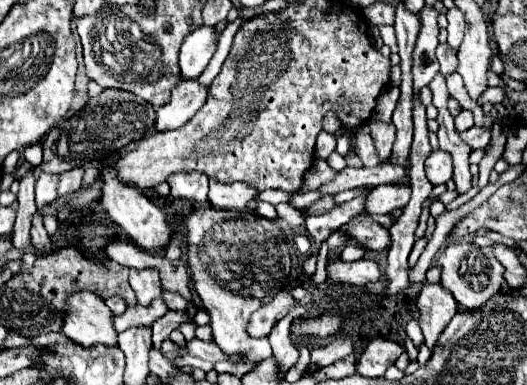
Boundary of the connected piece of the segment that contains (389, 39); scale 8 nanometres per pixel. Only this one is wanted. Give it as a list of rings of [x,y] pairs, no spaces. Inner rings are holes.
[[[385,25],[385,27],[377,27],[377,29],[379,29],[379,33],[381,33],[381,39],[383,39],[383,43],[385,43],[385,45],[389,45],[389,47],[391,47],[391,51],[395,53],[395,51],[397,51],[395,29],[393,29],[393,27],[389,27],[389,25]]]

